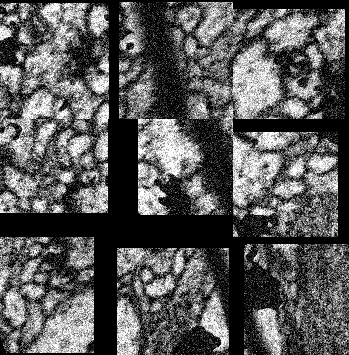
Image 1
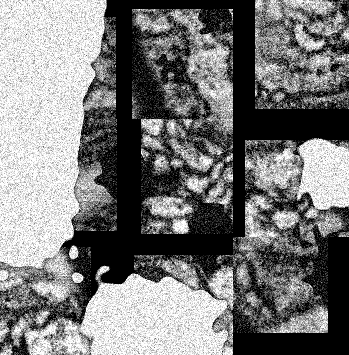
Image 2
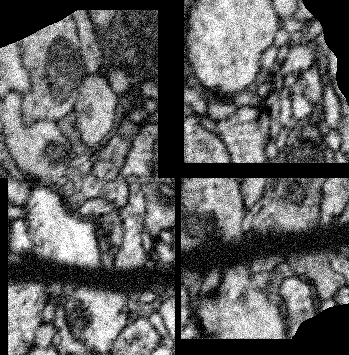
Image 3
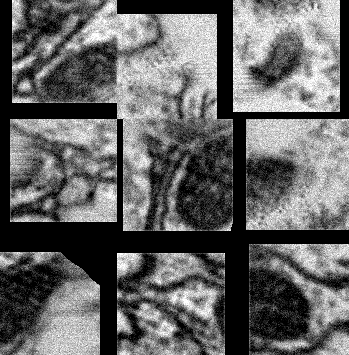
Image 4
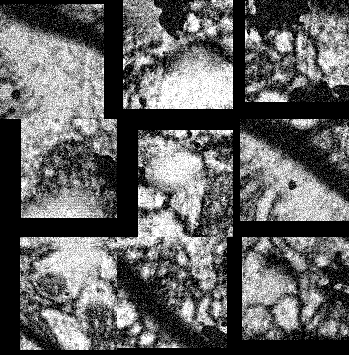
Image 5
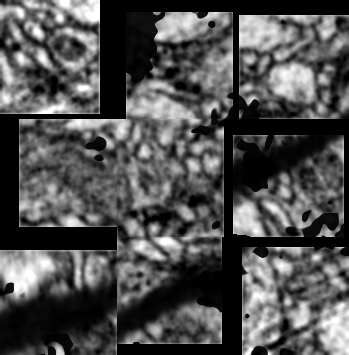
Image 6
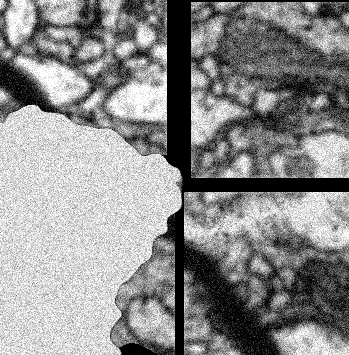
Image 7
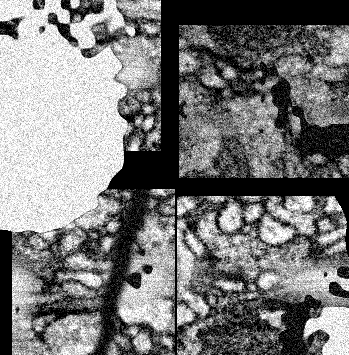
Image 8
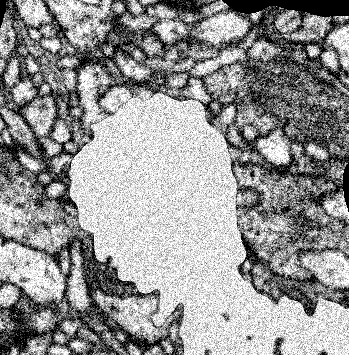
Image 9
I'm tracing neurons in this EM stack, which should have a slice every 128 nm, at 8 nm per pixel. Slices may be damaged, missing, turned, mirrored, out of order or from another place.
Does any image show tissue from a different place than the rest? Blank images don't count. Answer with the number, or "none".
4

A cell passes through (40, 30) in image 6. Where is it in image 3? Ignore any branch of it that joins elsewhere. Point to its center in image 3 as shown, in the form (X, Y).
(139, 337)

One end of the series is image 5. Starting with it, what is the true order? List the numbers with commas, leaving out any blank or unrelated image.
5, 3, 7, 1, 9, 6, 2, 8

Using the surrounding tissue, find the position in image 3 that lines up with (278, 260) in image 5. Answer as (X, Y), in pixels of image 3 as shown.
(208, 320)

